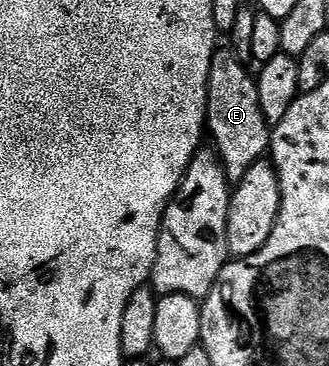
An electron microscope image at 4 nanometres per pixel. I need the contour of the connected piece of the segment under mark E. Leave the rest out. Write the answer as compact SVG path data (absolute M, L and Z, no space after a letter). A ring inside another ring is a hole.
M219 48L212 59L212 67L208 71L208 95L206 96L206 129L212 140L213 148L218 151L218 158L226 172L227 179L232 183L240 182L248 171L267 156L270 148L271 126L264 119L264 111L260 111L260 95L258 82L253 72L246 70L246 65L233 48Z

